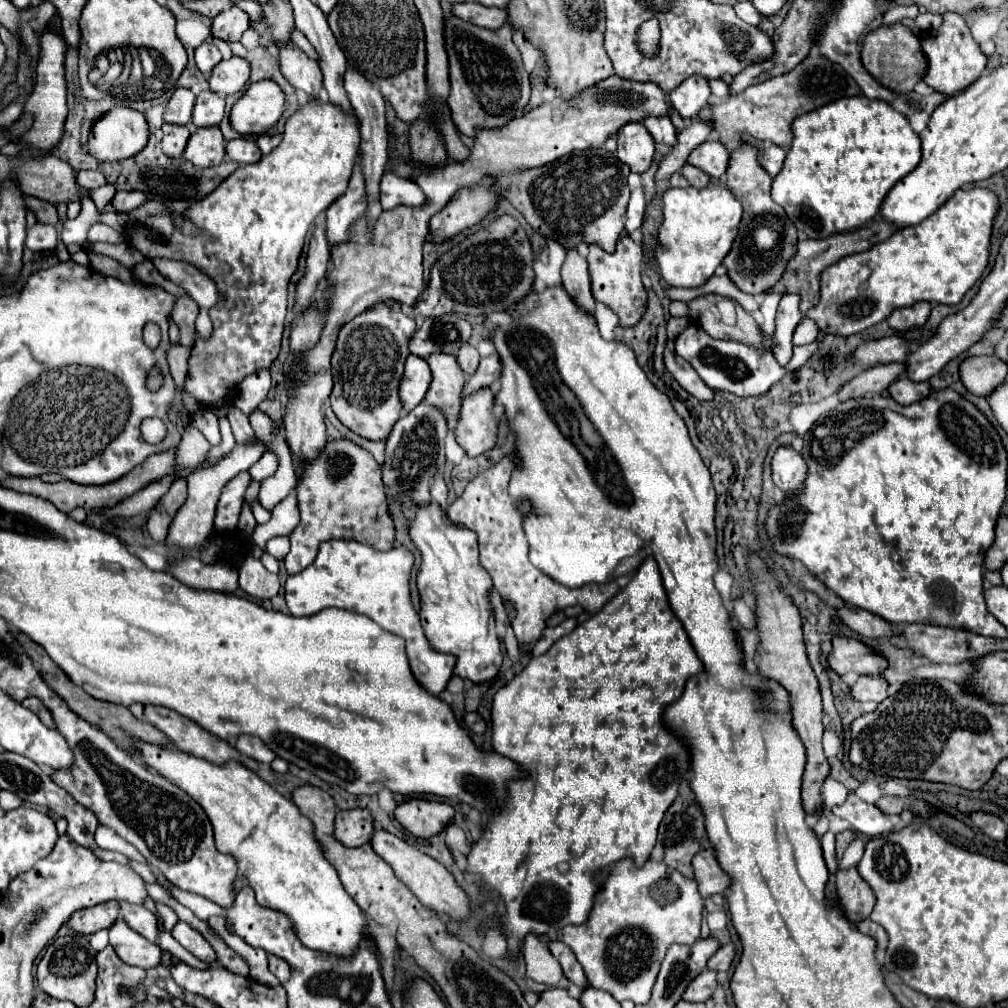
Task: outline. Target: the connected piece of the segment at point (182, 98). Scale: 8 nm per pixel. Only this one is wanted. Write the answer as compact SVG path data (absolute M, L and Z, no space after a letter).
M177 88L165 108L165 122L187 126L191 122L193 106L195 106L195 94L187 88Z

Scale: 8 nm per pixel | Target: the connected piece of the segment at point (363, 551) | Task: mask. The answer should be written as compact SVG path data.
M329 540L319 548L311 566L293 574L285 582L285 600L293 616L313 616L323 608L343 608L349 612L365 614L375 620L383 630L397 634L407 644L407 658L415 680L433 696L441 694L453 674L455 658L435 650L421 628L419 614L409 596L409 572L413 556L405 548L391 548L377 552L365 544L351 540Z

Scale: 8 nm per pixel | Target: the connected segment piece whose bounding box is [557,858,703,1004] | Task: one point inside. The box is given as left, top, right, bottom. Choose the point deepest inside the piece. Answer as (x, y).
(639, 912)

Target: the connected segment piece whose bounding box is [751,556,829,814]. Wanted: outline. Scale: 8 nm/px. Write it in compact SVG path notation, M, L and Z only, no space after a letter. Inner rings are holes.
M751 556L751 570L753 570L753 580L755 580L755 594L757 594L757 634L759 634L759 648L755 652L755 664L761 676L777 680L791 696L791 714L793 714L793 728L801 736L807 752L807 764L805 764L805 774L803 774L803 806L807 814L813 814L821 806L821 784L829 774L829 764L823 756L823 704L821 704L821 694L819 694L819 684L817 678L809 666L807 654L805 654L805 642L803 642L803 632L801 632L801 616L797 608L791 604L791 600L779 590L775 578L771 572L765 568L765 564L757 558Z

